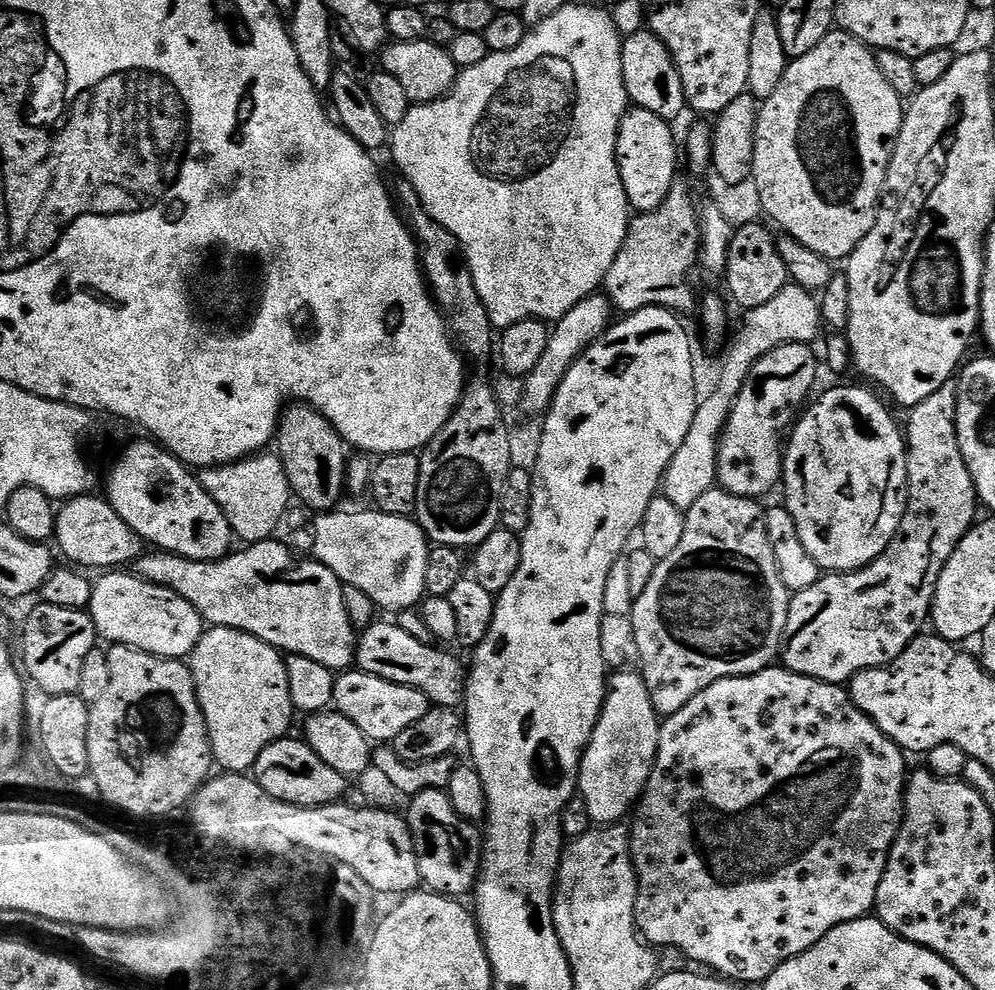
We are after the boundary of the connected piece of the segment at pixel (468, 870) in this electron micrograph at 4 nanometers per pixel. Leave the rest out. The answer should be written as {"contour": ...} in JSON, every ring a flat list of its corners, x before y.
{"contour":[[434,789,411,797,406,819,412,829,412,841,418,858,423,887,439,896,464,898,476,888,480,864,484,861,482,832,473,821,462,818,450,802,447,791]]}

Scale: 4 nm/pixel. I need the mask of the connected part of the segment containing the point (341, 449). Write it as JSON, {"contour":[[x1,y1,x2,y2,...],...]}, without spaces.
{"contour":[[301,403,290,408,281,415,280,427,274,437,275,447,280,447,278,455,284,473,297,501,301,500,308,508,317,508,315,511,320,514,331,512,344,496,344,463,349,455,344,439,316,409]]}

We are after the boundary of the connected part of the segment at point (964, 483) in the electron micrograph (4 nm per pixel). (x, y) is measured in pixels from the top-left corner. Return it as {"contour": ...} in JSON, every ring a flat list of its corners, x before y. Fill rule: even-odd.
{"contour":[[945,386,939,388,934,394,930,394,930,398,926,398,926,402,922,402,917,408,911,409,908,415,908,428,906,424,906,443,908,445,908,486,906,489,906,507,904,509,904,517,900,523,900,529,896,532,896,537,892,539,892,545,882,553,873,564,867,564,865,568,860,568,856,572,837,572,835,574,821,575,820,581,814,586,810,586,810,590,802,590,795,593,791,597,788,605,788,625,784,631,784,643,782,645,782,664,783,667,789,668,791,672,797,672,803,676,809,676,815,680,821,680,827,684,847,685,859,672,865,672,871,668,884,668,888,664,896,661,910,646,910,642,921,635,923,624,927,625,930,620,932,611,932,599,936,593,938,586,938,578,942,574,942,570,946,566,946,562,950,558,950,554,954,554,954,550,958,546,958,542,962,542,962,538,971,530,973,524,977,523,976,508,978,509,978,497,976,495,976,487,974,486,974,478,970,474,970,470,966,466,966,462,962,458,962,450,958,446,958,430,956,429,956,405,958,392,955,387]]}

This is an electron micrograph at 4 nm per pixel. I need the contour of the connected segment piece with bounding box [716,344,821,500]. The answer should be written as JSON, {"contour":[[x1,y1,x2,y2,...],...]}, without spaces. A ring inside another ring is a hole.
{"contour":[[784,344,780,348,770,350,770,354,766,354,750,370,748,381,732,403,732,412,724,425,724,433,720,436,720,449,716,455,716,479,724,491,755,500,764,498,767,492,772,492,775,488,777,491,781,487,786,437,801,415,802,409,809,403,808,395,816,384,816,375,821,368,817,353,815,356,812,350,806,344]]}

